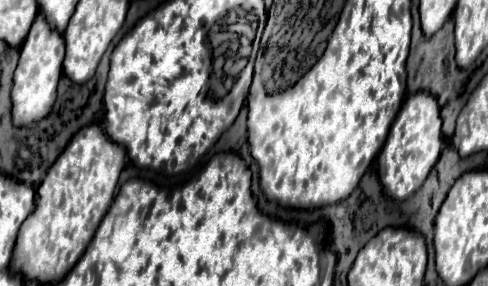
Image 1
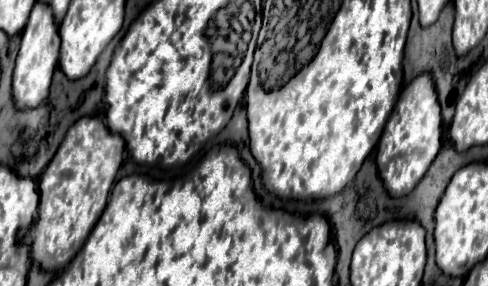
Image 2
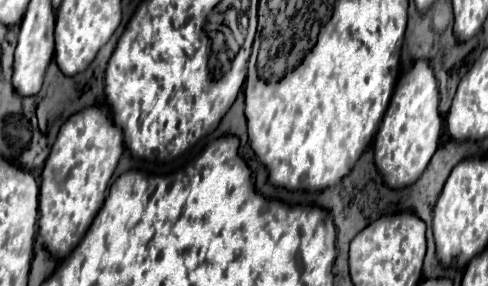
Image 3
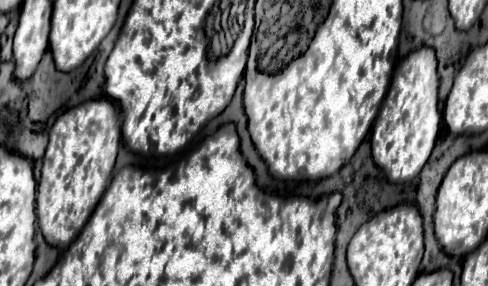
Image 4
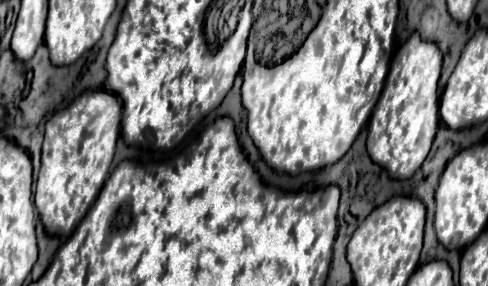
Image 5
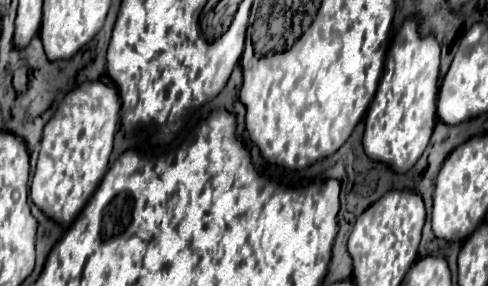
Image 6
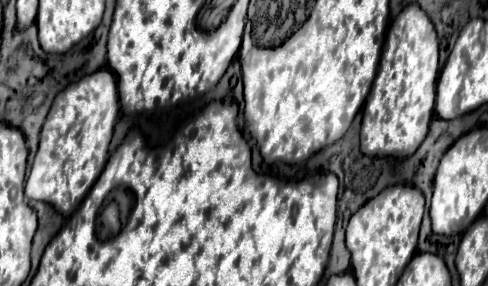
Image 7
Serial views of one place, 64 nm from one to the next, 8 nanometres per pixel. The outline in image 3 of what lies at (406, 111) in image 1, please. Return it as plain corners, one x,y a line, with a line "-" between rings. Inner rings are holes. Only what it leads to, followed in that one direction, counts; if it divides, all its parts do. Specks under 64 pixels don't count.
414,60
412,68
406,70
396,82
388,110
374,138
374,162
390,188
404,188
416,182
436,152
442,134
438,104
438,84
430,60

